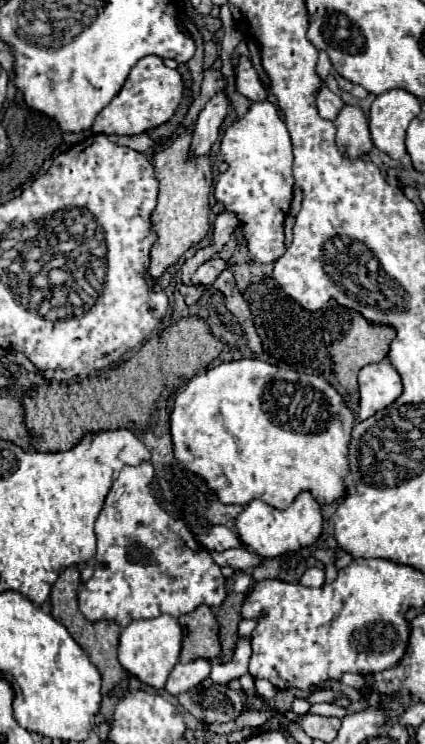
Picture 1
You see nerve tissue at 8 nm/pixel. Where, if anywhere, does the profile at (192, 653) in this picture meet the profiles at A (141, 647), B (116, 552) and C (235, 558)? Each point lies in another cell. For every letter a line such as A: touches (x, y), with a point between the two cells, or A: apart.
A: touches (182, 638)
B: touches (197, 607)
C: apart

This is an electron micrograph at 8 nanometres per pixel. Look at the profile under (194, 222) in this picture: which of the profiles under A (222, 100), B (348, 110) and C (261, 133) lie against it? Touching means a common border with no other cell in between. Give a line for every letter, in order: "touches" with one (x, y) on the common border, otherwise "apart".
A: touches (190, 146)
B: apart
C: touches (212, 188)

